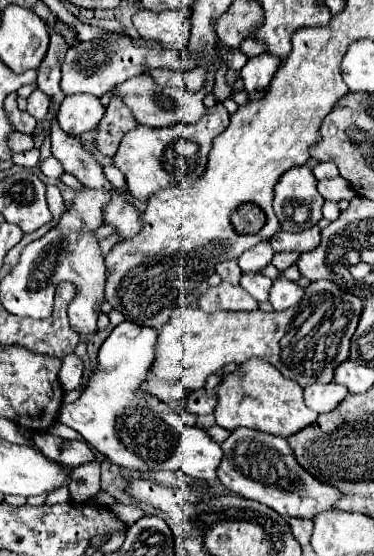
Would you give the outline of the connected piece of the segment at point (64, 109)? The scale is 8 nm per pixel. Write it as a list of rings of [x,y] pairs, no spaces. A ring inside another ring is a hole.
[[[75,94],[63,100],[57,120],[67,134],[81,136],[87,130],[93,130],[101,122],[103,114],[105,108],[101,106],[99,98],[93,98],[91,94]]]

